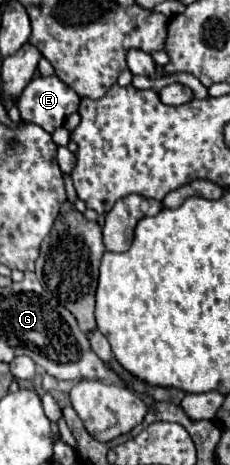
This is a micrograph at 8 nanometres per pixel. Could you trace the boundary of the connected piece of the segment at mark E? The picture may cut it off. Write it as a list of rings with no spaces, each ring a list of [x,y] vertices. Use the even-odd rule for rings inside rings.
[[[37,76],[19,96],[17,108],[23,122],[37,124],[45,132],[53,134],[63,126],[67,116],[77,112],[79,96],[57,76]]]

